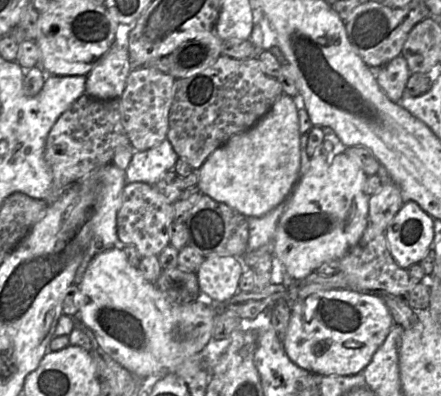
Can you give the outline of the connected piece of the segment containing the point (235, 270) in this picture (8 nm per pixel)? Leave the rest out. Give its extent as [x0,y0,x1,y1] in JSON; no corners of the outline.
[196,255,246,304]

